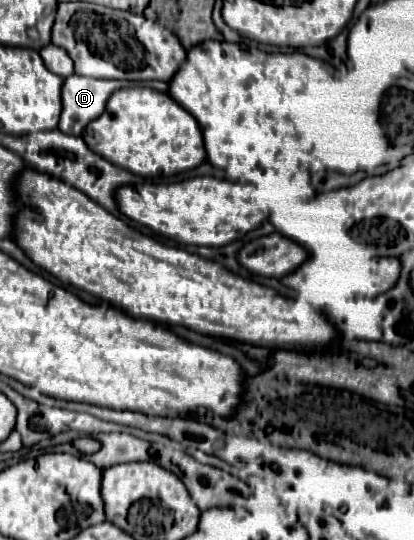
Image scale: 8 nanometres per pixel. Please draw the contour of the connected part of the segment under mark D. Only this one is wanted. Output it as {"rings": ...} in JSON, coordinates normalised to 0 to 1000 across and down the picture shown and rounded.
{"rings":[[[186,137],[157,144],[143,241],[171,252],[196,252],[200,237],[254,207],[263,178],[302,159],[312,159],[302,148],[234,148]]]}

